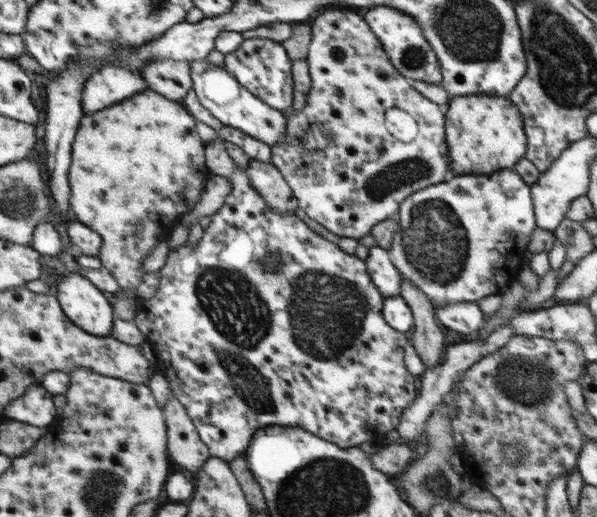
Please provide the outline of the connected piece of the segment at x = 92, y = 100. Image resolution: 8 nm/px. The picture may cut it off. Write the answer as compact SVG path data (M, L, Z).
M105 66L86 83L84 106L86 112L98 112L148 89L149 82L140 72L120 66Z

